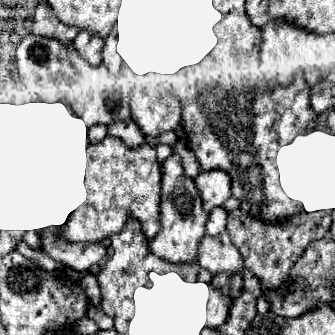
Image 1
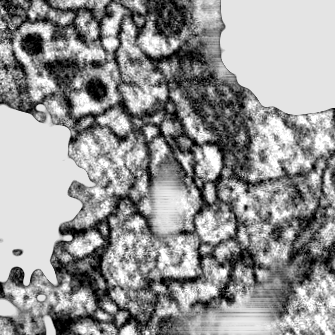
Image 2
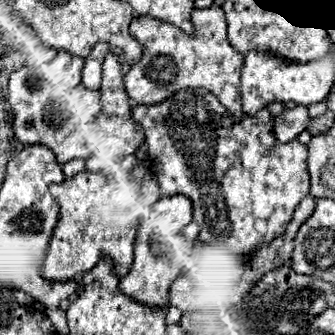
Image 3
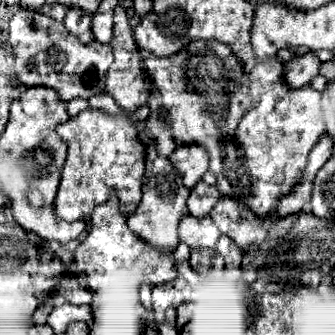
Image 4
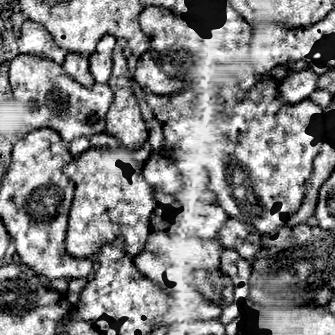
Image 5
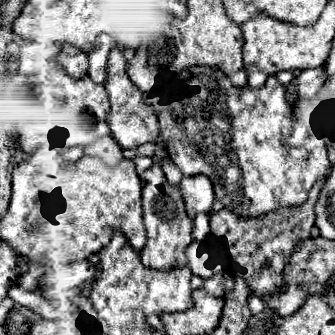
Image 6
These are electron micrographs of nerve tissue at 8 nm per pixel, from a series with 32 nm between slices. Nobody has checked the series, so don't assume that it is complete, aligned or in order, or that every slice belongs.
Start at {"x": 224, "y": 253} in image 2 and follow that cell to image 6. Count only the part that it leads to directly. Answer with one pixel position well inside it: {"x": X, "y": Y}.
{"x": 220, "y": 286}

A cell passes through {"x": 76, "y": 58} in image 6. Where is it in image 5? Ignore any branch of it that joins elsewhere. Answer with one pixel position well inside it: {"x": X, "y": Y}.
{"x": 77, "y": 66}

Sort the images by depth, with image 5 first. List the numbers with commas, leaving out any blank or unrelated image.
5, 4, 3, 1, 6, 2

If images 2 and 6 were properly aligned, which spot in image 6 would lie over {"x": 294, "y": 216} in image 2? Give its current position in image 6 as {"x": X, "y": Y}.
{"x": 286, "y": 246}

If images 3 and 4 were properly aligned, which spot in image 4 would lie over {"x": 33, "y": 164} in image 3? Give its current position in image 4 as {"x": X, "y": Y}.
{"x": 37, "y": 104}

